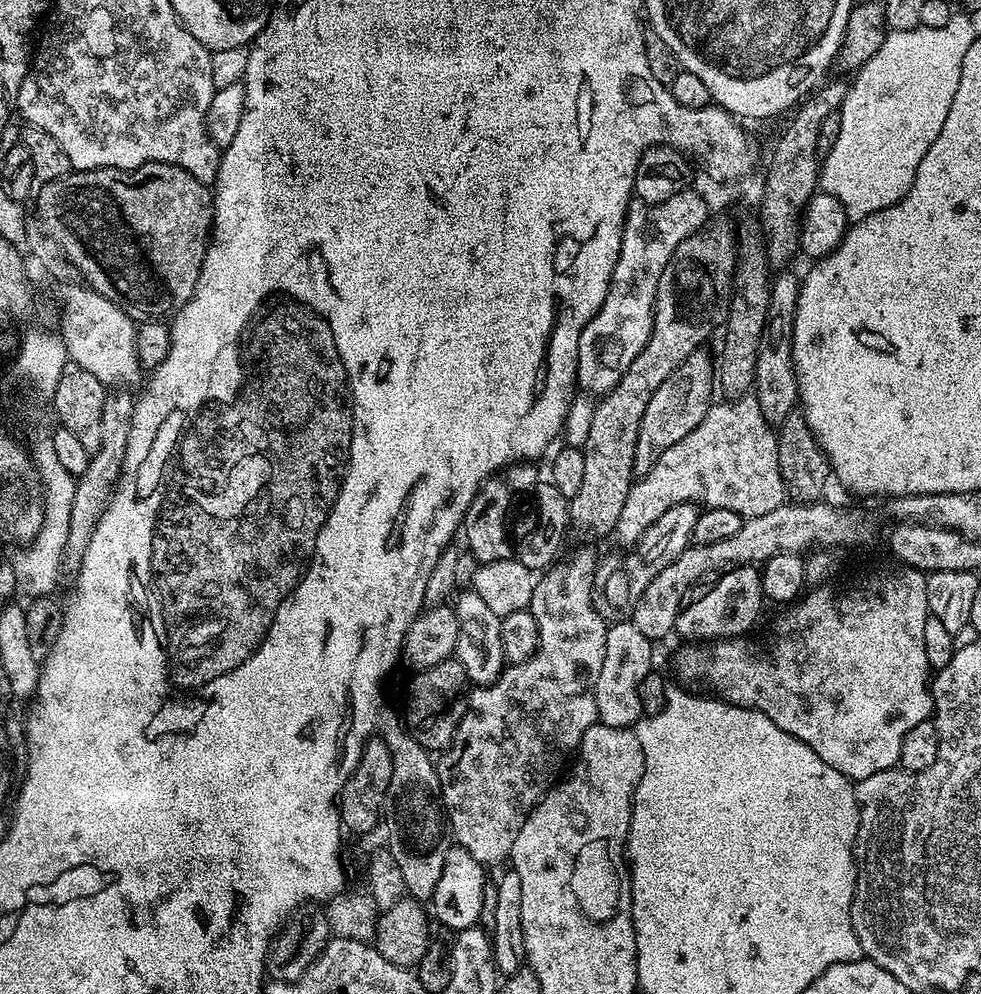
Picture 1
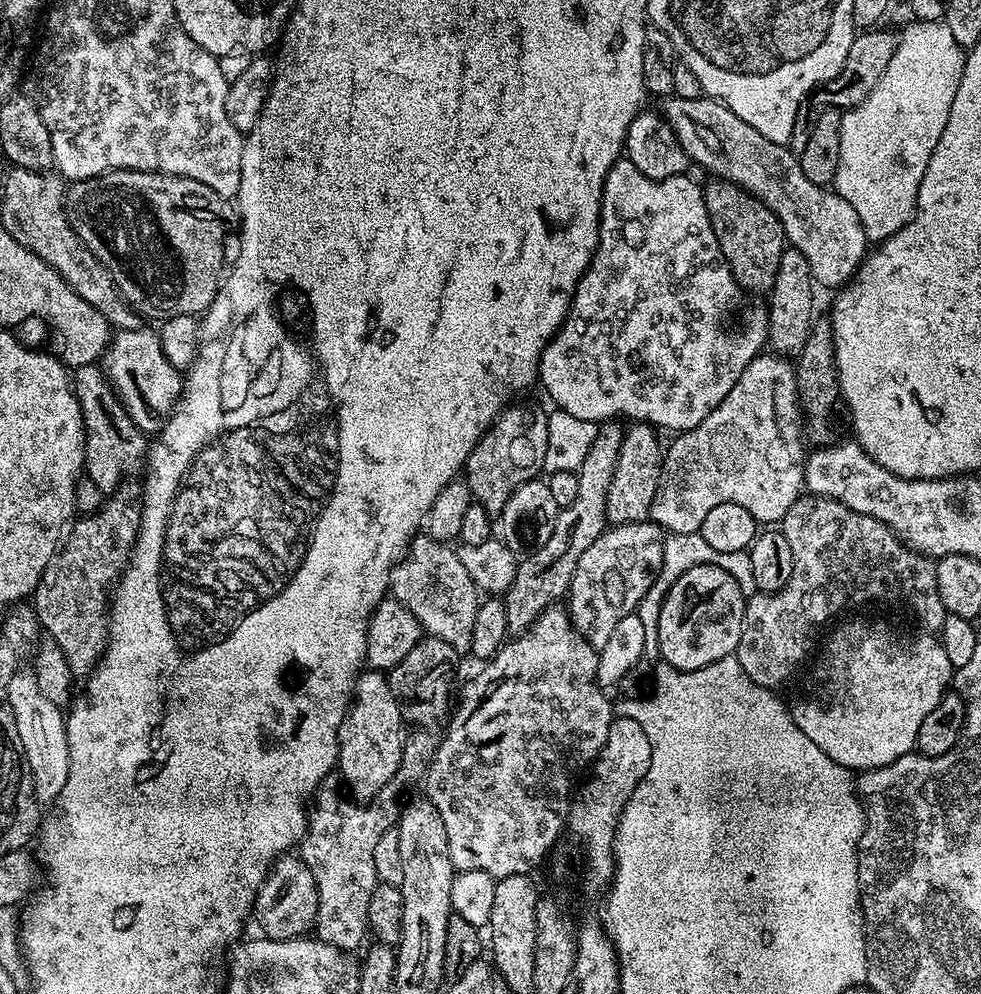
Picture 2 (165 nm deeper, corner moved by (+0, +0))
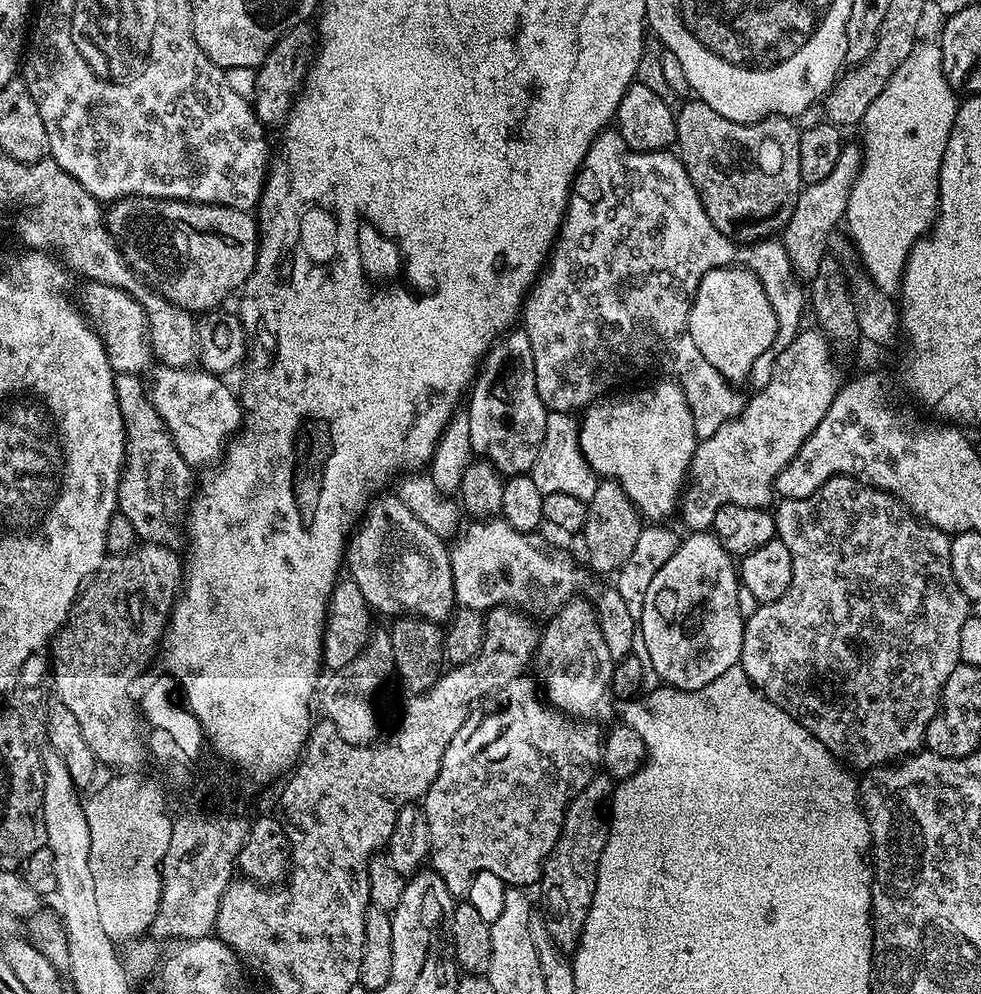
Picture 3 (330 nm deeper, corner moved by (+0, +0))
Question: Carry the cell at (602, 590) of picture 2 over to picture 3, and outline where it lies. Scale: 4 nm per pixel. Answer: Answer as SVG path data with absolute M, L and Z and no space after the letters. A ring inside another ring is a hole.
M580 599L569 600L545 623L549 624L540 632L540 646L534 657L534 672L536 668L535 679L547 703L557 712L573 718L592 718L603 706L604 699L609 699L614 661L610 649L606 647L606 638L602 638L595 607L589 601L587 604Z

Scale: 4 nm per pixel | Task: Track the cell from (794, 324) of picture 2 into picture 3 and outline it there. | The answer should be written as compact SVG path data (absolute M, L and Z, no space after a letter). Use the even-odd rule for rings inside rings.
M845 143L844 149L838 154L838 162L834 170L830 170L830 175L822 178L822 182L804 184L801 187L800 197L794 206L794 214L790 214L790 222L784 227L782 233L784 249L797 276L801 278L817 276L818 266L826 258L827 252L824 251L828 248L828 235L831 234L836 223L844 220L850 190L858 178L861 163L861 145Z

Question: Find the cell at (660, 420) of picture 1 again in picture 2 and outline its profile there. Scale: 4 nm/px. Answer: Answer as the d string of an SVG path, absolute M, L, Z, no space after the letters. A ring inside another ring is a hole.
M633 423L624 433L624 441L614 466L614 478L610 482L610 494L606 494L608 524L639 524L649 519L652 503L660 485L664 467L665 449L660 448L657 429L650 424Z

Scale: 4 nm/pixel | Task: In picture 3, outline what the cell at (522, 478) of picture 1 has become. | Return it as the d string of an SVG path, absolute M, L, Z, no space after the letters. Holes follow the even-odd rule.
M509 331L488 349L472 381L466 411L470 418L472 451L479 459L489 460L505 478L531 473L538 450L542 450L549 409L538 394L534 350L530 350L527 332Z

